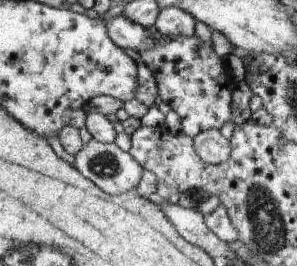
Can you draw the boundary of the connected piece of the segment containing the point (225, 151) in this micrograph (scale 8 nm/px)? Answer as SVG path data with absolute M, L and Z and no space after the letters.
M219 129L201 131L193 137L195 152L209 164L226 161L230 155L230 139L225 138Z

